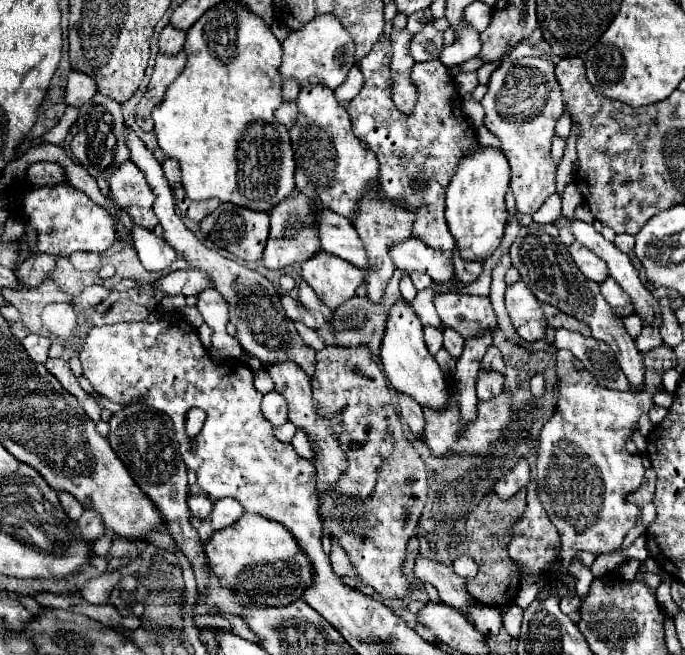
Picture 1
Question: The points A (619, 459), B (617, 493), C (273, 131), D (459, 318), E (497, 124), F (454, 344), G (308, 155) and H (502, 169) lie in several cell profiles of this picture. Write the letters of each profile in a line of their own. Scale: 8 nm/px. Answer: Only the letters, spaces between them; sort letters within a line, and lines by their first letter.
A B
C
D
E
F
G
H

